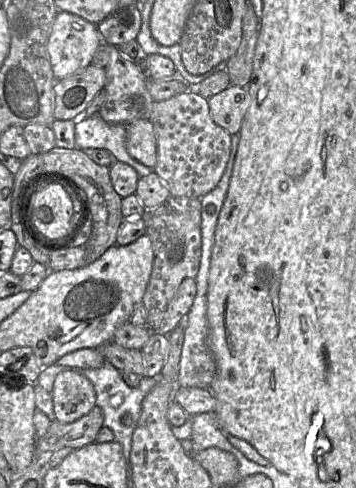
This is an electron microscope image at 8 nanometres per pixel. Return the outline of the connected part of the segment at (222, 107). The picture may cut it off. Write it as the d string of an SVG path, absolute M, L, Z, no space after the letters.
M229 85L208 99L212 120L228 134L237 134L250 105L246 87Z

